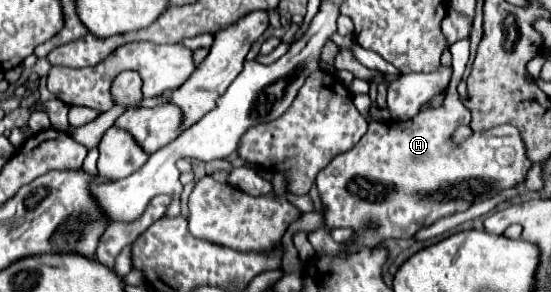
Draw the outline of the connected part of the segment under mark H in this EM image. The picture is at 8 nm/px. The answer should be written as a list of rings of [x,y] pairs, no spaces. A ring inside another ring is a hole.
[[[458,40],[450,46],[452,52],[452,80],[448,84],[448,96],[446,102],[440,108],[430,110],[428,114],[420,112],[408,122],[370,122],[368,132],[364,138],[346,154],[340,154],[334,158],[318,176],[316,176],[316,188],[322,202],[322,214],[324,214],[324,226],[318,230],[312,230],[308,234],[310,244],[314,246],[316,256],[340,256],[340,254],[352,254],[360,248],[374,248],[388,238],[412,238],[420,228],[430,226],[442,216],[450,216],[456,212],[468,210],[472,204],[490,200],[498,196],[500,192],[508,188],[516,188],[524,184],[526,172],[532,168],[534,162],[526,156],[526,144],[520,136],[520,130],[516,130],[510,124],[494,126],[482,132],[472,132],[470,138],[456,144],[452,142],[452,134],[460,124],[470,124],[470,110],[460,102],[460,96],[456,92],[456,84],[464,74],[466,62],[468,62],[468,46],[470,40]],[[372,184],[382,184],[392,194],[378,194],[372,192]],[[334,228],[350,228],[356,232],[356,240],[350,246],[342,246],[332,240],[330,232]]]

